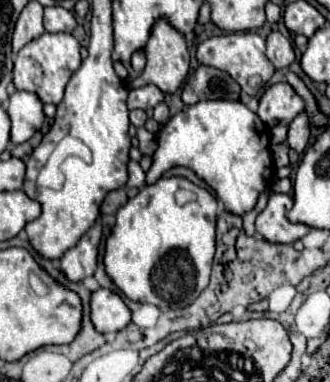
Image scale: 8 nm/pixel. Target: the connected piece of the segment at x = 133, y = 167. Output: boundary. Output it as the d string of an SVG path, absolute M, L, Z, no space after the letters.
M134 160L128 162L128 176L130 176L130 178L128 178L126 188L142 188L142 186L144 186L146 174L144 174L144 170L140 168L138 162L134 162Z

